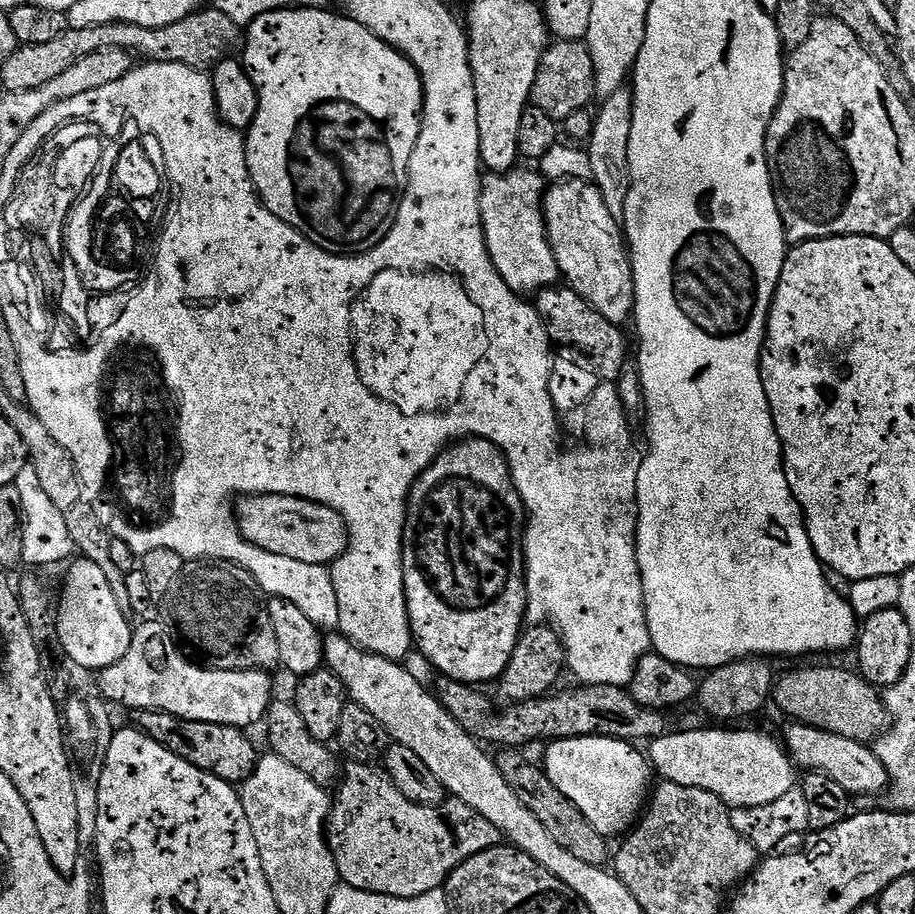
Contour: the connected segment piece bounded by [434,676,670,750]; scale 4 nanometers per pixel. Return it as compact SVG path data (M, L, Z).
M440 676L434 690L440 704L452 715L454 722L458 722L458 726L466 730L466 734L485 745L505 744L503 747L508 750L519 749L519 744L528 744L531 740L551 742L579 736L605 736L629 742L651 742L669 731L670 725L664 717L667 715L659 708L642 706L627 687L619 688L609 684L575 687L568 688L565 692L545 694L537 700L525 700L523 704L504 706L501 712L480 693L483 691L479 687L452 680L449 676Z

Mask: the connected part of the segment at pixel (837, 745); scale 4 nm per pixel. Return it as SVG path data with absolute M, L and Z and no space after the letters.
M795 722L787 725L789 728L782 735L782 743L789 756L792 757L792 763L797 769L810 772L825 772L838 786L842 786L853 797L872 796L875 792L883 793L889 787L888 771L886 766L876 757L875 751L867 744L860 744L857 740L842 738L842 734L830 734L821 728L815 728L809 724L798 724Z

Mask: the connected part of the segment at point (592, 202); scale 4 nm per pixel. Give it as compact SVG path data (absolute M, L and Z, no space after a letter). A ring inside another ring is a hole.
M564 179L553 183L544 194L544 221L554 250L554 256L560 267L560 275L567 287L575 290L602 318L611 324L627 325L636 311L636 291L632 277L632 261L626 247L626 237L621 225L606 210L606 202L602 202L602 194L596 185L586 180Z

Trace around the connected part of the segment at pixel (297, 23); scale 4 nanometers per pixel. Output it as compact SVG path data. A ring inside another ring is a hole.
M282 7L254 18L247 26L246 35L242 40L242 63L254 82L260 105L251 128L247 129L244 149L250 178L270 214L297 228L307 240L314 242L322 250L337 254L367 254L374 246L382 243L392 231L398 211L398 204L394 198L403 196L408 188L410 154L414 154L414 146L420 133L420 118L424 114L423 82L416 67L402 53L382 42L382 38L370 34L366 26L354 22L348 15L340 13L339 16L338 13L330 11L327 7ZM380 168L388 168L392 176L384 177Z

